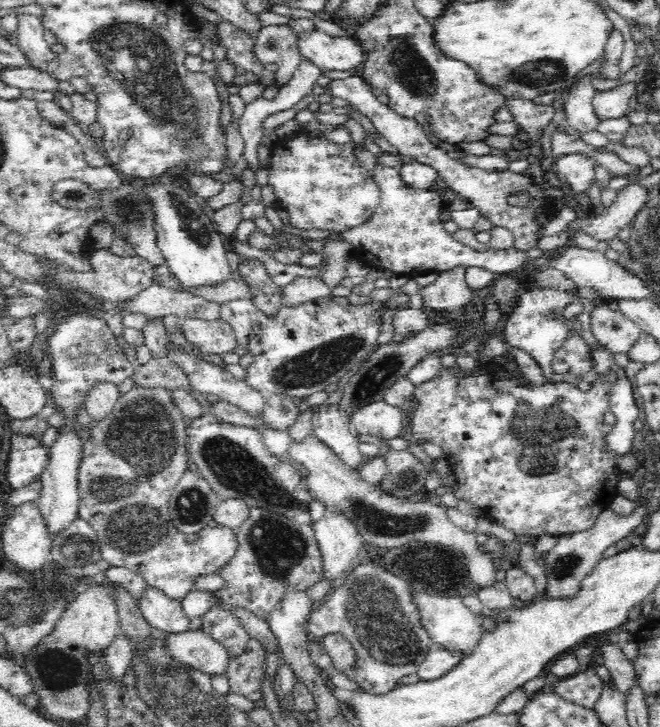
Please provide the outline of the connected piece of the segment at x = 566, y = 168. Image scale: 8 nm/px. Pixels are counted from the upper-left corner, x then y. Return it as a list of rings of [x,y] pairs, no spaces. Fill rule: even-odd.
[[[569,154],[555,160],[558,172],[564,175],[566,182],[577,194],[585,192],[595,180],[595,162],[587,156]]]

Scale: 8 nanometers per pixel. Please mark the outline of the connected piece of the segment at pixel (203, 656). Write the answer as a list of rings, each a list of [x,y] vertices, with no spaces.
[[[202,630],[171,634],[166,647],[174,659],[212,676],[225,676],[230,655],[224,645],[210,638]]]

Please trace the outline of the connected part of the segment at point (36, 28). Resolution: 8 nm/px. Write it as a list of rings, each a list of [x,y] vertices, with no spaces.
[[[18,12],[15,17],[17,29],[12,37],[32,61],[32,68],[44,70],[52,59],[56,59],[57,54],[50,49],[44,39],[45,28],[42,19],[30,12]]]

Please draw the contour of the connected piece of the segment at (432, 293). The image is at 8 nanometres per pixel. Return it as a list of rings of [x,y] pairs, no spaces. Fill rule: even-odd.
[[[456,267],[439,273],[433,283],[419,287],[422,309],[426,312],[432,310],[436,318],[449,322],[459,320],[464,314],[462,308],[471,300],[472,292],[466,284],[464,269]]]

